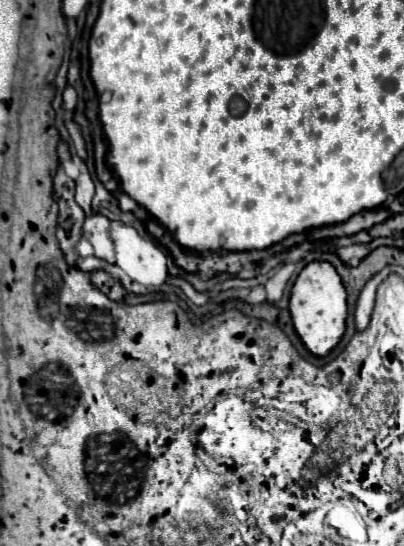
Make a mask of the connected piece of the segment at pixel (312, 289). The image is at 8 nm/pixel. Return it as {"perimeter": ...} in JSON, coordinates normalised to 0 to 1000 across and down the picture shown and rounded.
{"perimeter":[[[777,478],[748,493],[723,526],[718,577],[738,617],[772,650],[802,654],[837,632],[856,606],[856,529],[817,482]]]}

